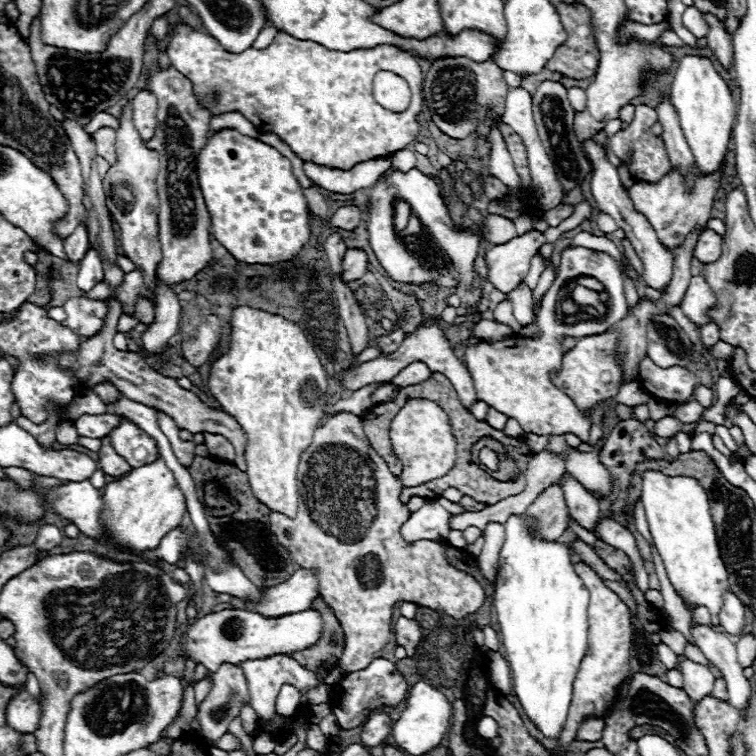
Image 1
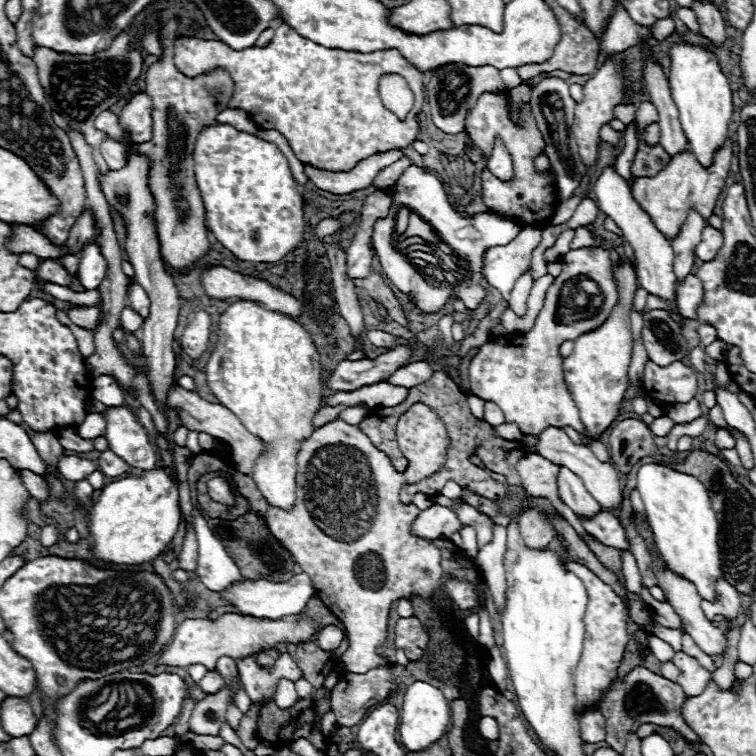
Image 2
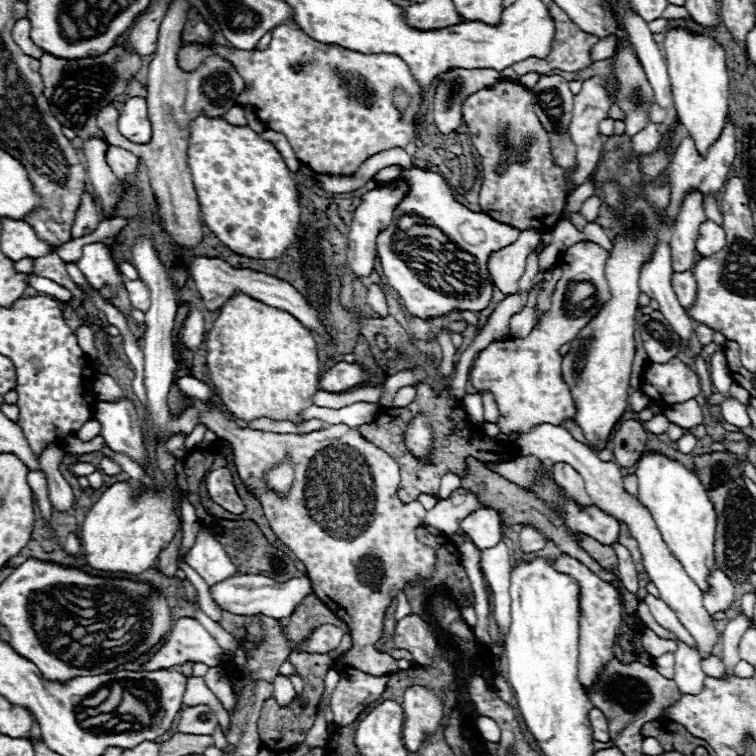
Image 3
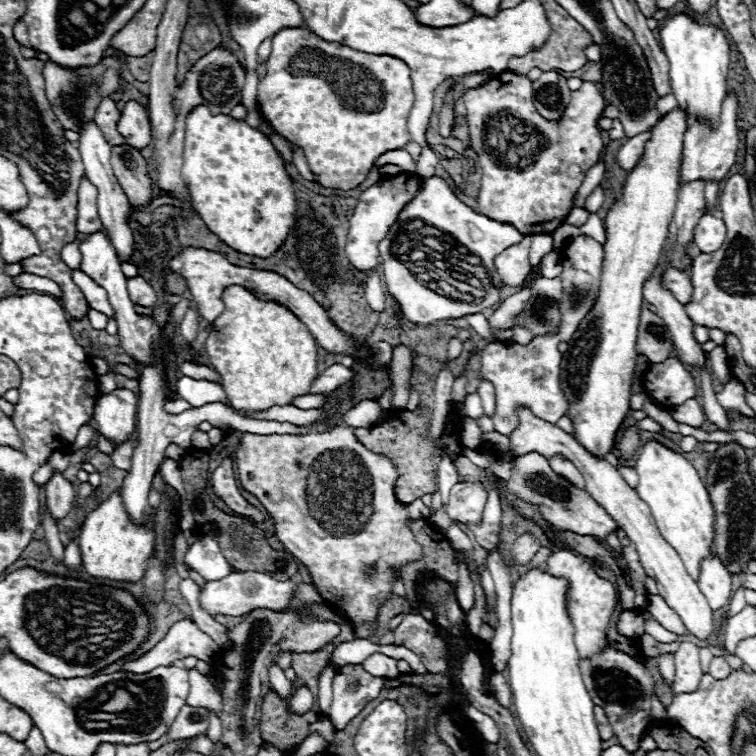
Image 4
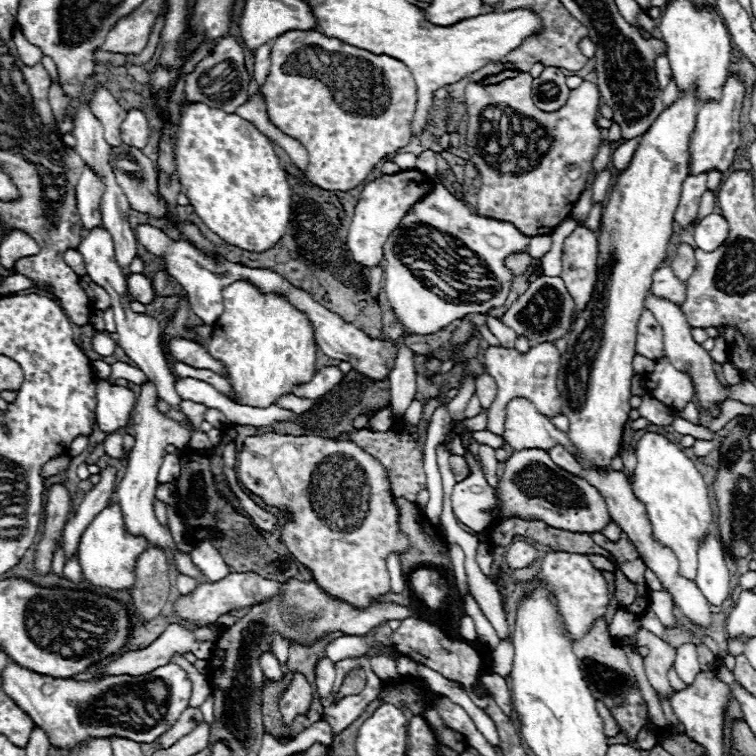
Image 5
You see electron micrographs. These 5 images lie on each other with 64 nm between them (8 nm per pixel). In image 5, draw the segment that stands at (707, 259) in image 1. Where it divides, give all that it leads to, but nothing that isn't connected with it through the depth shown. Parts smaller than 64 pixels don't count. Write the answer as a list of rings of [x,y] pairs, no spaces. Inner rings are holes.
[[[712,212],[696,226],[694,244],[696,244],[696,248],[712,252],[726,242],[728,230],[730,230],[728,220],[720,212]]]

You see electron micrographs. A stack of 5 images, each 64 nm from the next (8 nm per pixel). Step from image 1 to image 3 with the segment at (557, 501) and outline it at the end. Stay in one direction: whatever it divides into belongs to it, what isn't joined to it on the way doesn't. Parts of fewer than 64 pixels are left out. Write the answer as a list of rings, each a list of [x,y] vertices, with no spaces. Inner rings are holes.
[[[530,524],[520,530],[518,546],[520,546],[520,552],[522,552],[522,554],[538,552],[538,550],[542,550],[542,548],[546,546],[546,542],[548,542],[548,540],[544,538],[544,534],[542,534],[538,528],[530,526]]]

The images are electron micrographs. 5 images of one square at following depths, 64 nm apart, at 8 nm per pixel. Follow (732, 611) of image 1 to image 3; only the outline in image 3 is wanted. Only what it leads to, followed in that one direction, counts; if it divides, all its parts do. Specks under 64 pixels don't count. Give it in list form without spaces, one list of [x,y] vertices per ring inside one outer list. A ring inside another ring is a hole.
[[[714,568],[708,576],[708,592],[704,592],[704,606],[710,614],[732,608],[736,602],[734,582],[720,570]]]

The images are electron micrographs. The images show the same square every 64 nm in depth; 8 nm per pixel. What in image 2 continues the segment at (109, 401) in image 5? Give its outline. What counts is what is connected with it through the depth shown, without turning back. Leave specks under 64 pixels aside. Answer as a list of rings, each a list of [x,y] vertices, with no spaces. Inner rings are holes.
[[[108,406],[102,416],[108,416],[108,428],[104,438],[112,452],[126,460],[134,468],[152,470],[156,466],[156,452],[148,442],[148,434],[128,406]]]

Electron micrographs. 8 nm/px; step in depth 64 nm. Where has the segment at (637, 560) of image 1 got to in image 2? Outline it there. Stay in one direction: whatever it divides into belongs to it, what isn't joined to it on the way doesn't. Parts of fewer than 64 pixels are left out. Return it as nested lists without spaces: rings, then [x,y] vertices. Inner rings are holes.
[[[598,512],[592,518],[578,516],[578,520],[582,522],[584,530],[590,536],[594,536],[596,540],[600,540],[602,544],[608,544],[608,546],[618,548],[618,550],[628,548],[628,542],[626,542],[626,536],[624,536],[624,528],[620,526],[620,522],[618,522],[618,518],[614,514]],[[642,587],[640,592],[640,597],[642,600],[651,608],[653,619],[662,626],[666,628],[676,628],[682,632],[682,624],[680,624],[680,618],[668,604],[668,602],[658,602],[651,596],[649,589]]]

